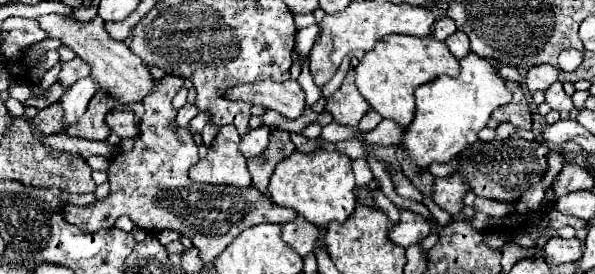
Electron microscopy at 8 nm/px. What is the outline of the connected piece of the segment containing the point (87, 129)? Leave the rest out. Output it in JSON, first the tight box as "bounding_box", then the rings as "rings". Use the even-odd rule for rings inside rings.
{"bounding_box":[64,92,124,140],"rings":[[[96,92],[96,96],[90,100],[84,116],[80,120],[66,128],[64,132],[74,138],[86,138],[86,140],[106,140],[108,138],[108,126],[104,124],[104,114],[112,108],[124,108],[122,104],[116,104],[116,100],[104,96],[104,92]]]}

